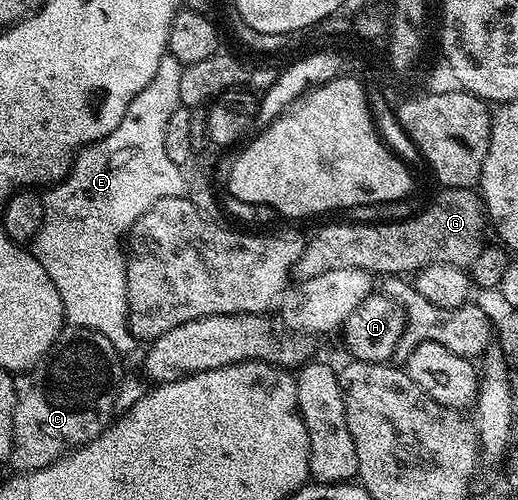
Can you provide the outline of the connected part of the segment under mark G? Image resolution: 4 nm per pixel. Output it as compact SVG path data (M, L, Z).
M451 187L439 192L419 215L402 219L399 223L330 223L327 227L320 228L314 236L309 236L293 274L298 279L307 279L320 277L320 273L328 273L331 269L364 269L378 277L402 277L407 273L417 273L429 263L470 268L472 261L480 257L482 248L488 243L488 216L482 206L479 192L468 187Z

